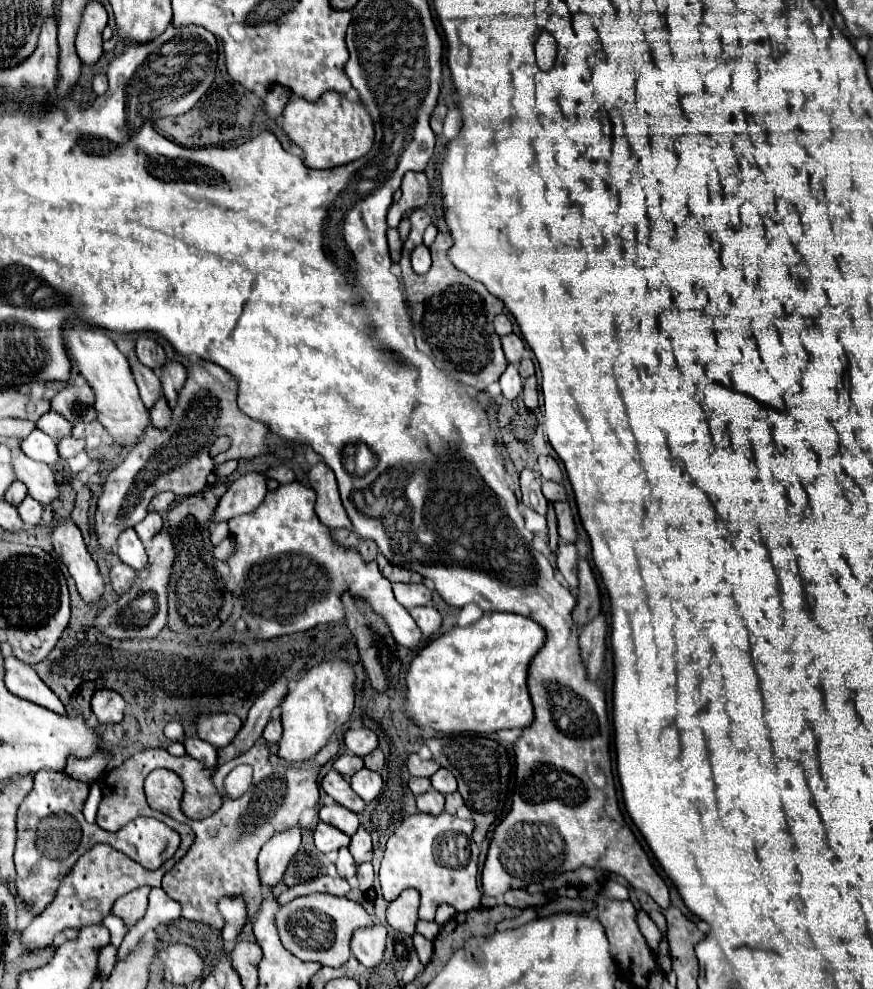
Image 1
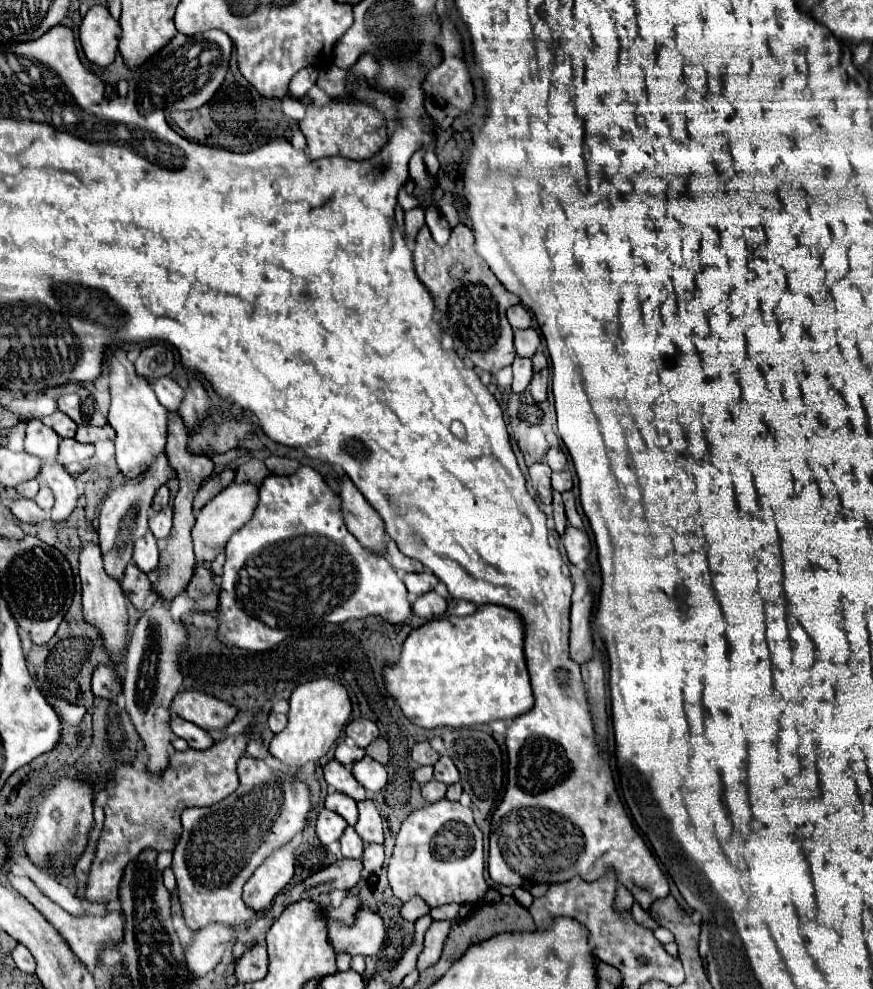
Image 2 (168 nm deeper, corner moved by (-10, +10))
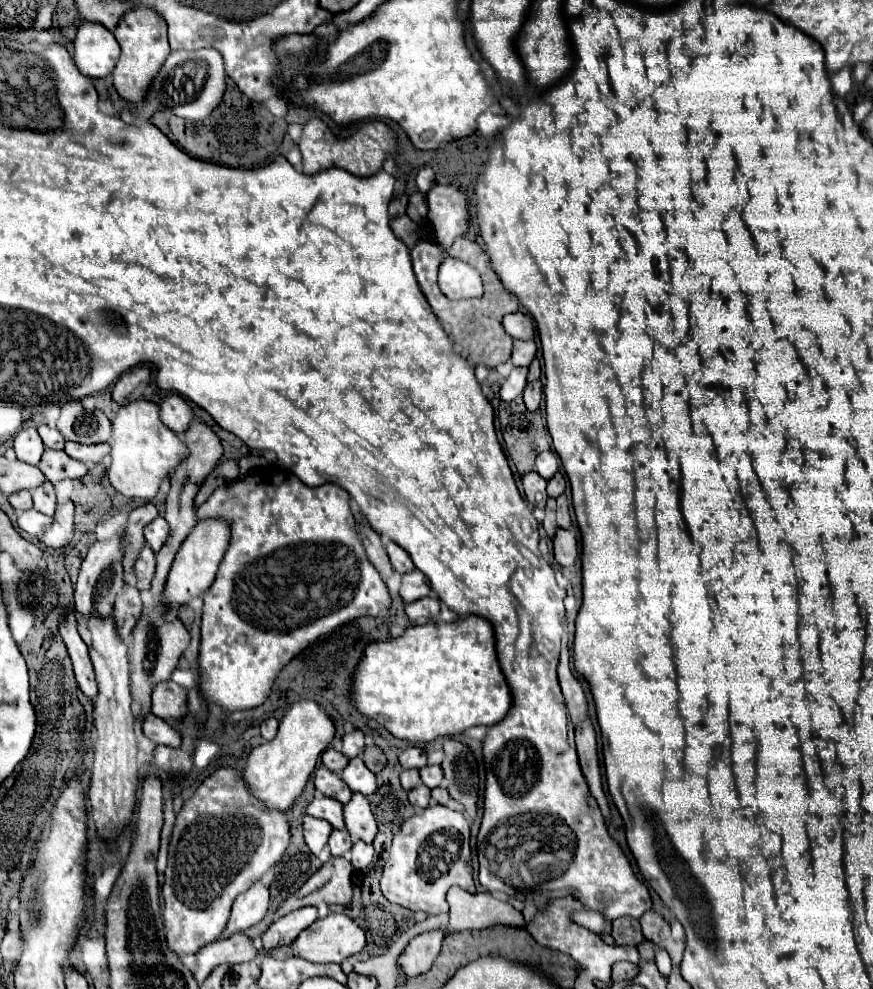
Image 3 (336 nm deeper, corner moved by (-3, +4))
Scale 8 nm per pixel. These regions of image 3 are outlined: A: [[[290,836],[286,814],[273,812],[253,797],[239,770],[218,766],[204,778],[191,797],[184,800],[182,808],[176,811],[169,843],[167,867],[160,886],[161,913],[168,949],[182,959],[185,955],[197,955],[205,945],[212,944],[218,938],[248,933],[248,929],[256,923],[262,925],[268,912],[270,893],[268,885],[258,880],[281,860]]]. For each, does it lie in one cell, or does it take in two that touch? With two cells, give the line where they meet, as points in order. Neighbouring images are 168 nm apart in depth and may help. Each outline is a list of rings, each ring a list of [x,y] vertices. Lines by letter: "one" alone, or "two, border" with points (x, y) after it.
A: two, border (258, 881), (232, 902), (229, 917), (220, 933), (221, 937)

